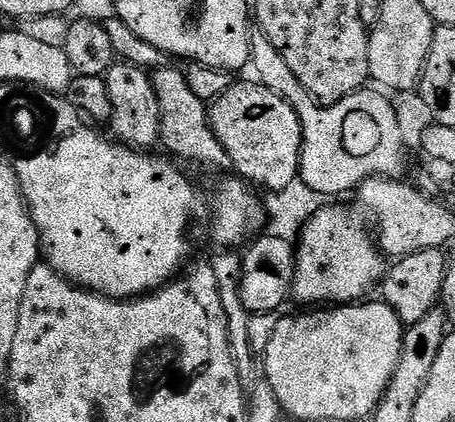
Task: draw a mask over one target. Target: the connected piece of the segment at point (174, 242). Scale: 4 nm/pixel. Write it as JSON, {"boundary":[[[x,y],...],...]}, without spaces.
{"boundary":[[[61,95],[54,99],[54,112],[58,112],[58,140],[54,140],[54,148],[50,148],[50,152],[46,152],[46,156],[42,156],[42,160],[30,160],[30,164],[22,164],[22,177],[18,180],[18,185],[22,187],[22,197],[26,200],[26,206],[30,210],[30,216],[34,219],[34,225],[38,227],[40,252],[45,263],[56,269],[70,283],[97,295],[109,296],[111,300],[132,300],[157,292],[159,288],[169,284],[183,271],[182,263],[185,262],[186,255],[190,252],[190,244],[186,241],[186,227],[189,226],[190,219],[194,216],[193,182],[178,169],[181,167],[173,159],[167,158],[165,155],[162,155],[163,157],[150,156],[154,154],[115,142],[109,135],[107,135],[108,137],[101,136],[98,133],[101,131],[87,123],[69,99],[63,98]]]}

